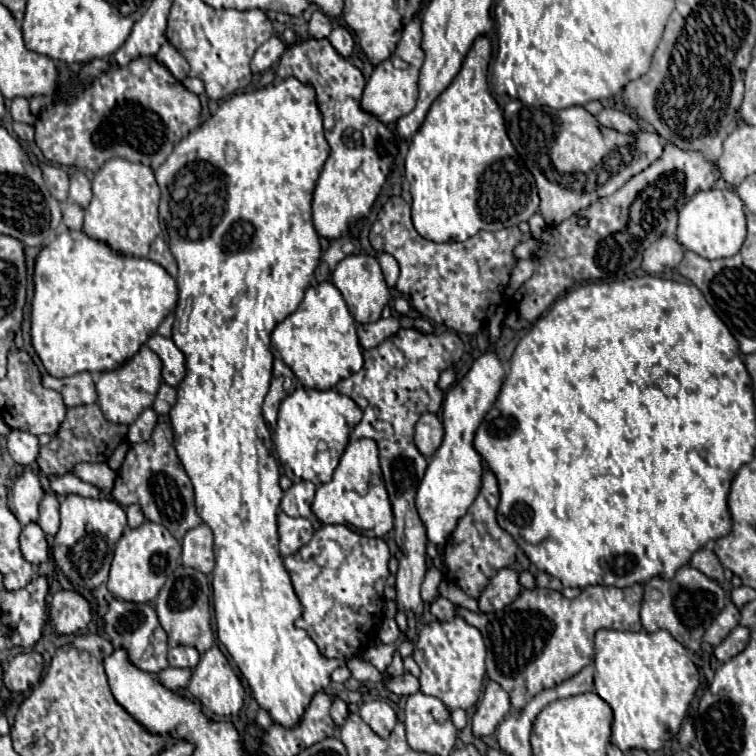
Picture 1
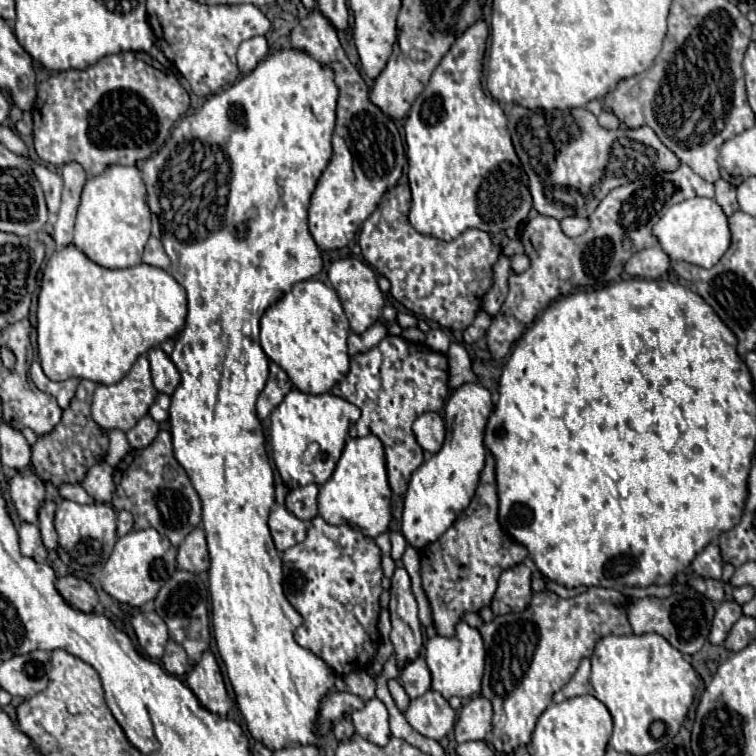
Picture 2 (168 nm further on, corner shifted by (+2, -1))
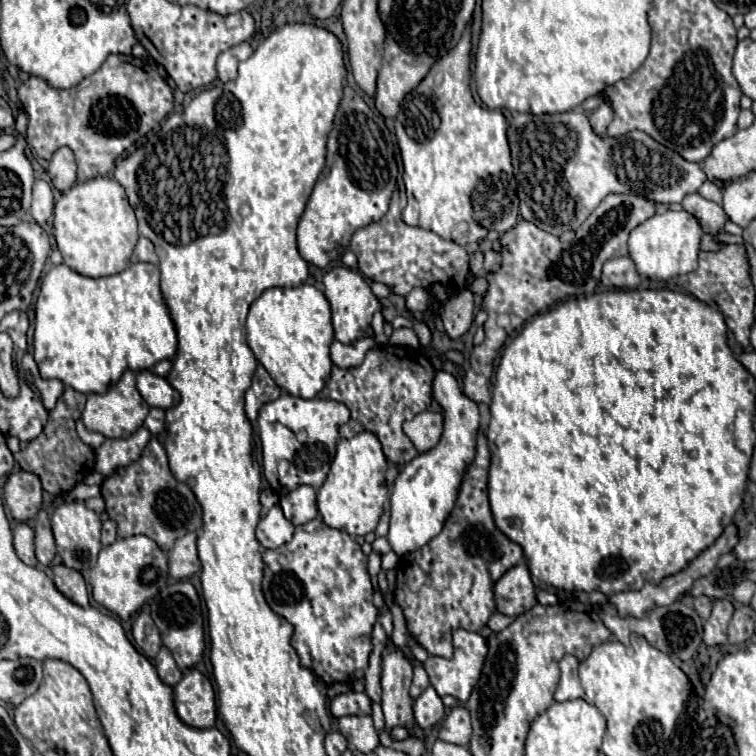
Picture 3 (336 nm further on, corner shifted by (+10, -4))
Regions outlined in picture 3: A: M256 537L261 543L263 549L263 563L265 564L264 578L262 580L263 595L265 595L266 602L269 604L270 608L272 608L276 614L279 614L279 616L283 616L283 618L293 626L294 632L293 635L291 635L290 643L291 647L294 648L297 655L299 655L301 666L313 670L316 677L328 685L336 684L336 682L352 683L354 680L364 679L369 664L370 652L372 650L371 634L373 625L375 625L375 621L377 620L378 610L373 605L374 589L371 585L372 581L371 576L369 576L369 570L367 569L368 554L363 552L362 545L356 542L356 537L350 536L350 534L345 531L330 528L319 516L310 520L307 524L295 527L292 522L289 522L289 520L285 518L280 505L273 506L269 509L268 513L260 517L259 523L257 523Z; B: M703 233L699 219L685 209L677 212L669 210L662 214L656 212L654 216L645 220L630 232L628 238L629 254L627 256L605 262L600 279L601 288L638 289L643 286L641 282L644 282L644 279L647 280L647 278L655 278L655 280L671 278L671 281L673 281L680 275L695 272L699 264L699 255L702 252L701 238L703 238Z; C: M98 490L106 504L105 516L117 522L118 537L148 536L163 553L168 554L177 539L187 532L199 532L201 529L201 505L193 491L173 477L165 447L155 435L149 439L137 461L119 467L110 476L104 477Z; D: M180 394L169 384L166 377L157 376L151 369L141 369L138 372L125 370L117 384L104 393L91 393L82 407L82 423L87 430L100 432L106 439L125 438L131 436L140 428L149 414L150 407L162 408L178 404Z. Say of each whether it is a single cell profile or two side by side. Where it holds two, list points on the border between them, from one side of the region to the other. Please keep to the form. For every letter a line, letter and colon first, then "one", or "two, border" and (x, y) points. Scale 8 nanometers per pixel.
A: two, border (295, 527), (292, 538), (289, 541), (277, 547), (265, 548), (263, 550)
B: two, border (627, 255), (632, 259), (636, 269), (644, 278)
C: one
D: two, border (136, 372), (135, 387), (149, 407)

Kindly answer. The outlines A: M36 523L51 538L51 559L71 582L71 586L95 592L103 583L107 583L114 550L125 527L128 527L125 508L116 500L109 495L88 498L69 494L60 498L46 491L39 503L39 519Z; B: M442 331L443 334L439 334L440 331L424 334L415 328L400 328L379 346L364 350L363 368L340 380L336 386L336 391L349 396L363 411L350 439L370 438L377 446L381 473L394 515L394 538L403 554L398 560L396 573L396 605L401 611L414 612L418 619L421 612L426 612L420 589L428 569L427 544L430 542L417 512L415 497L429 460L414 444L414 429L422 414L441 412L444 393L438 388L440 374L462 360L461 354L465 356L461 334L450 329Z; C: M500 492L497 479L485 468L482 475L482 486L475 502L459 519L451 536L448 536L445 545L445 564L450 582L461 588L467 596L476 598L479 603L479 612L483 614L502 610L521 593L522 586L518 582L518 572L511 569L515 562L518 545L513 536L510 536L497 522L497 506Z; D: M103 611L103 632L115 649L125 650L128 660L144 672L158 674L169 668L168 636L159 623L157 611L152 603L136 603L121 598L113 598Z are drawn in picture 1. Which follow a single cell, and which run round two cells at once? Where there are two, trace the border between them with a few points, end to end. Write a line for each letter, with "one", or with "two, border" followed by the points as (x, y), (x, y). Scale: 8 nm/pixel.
A: two, border (61, 498), (58, 503), (58, 530), (52, 538)
B: one
C: two, border (508, 567), (502, 567), (486, 583), (477, 599)
D: one

